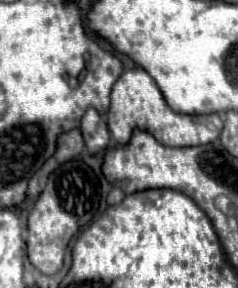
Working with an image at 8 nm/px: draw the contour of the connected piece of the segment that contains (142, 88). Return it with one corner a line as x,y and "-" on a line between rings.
134,67
134,69
126,69
112,87
112,103
108,109
108,129
118,145
128,143
134,129
142,129
154,135
162,145
192,147
192,145
204,145
218,139
222,133
222,119
216,113
212,115
174,113
166,105
154,79
144,69

